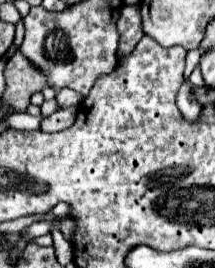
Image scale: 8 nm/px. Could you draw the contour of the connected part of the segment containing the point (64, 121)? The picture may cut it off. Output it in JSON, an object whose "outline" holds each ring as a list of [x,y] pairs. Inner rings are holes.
{"outline":[[[62,109],[62,111],[56,111],[54,115],[46,117],[44,123],[42,123],[42,131],[48,131],[48,133],[54,133],[54,131],[62,131],[62,129],[68,129],[76,119],[76,113],[72,109]]]}

